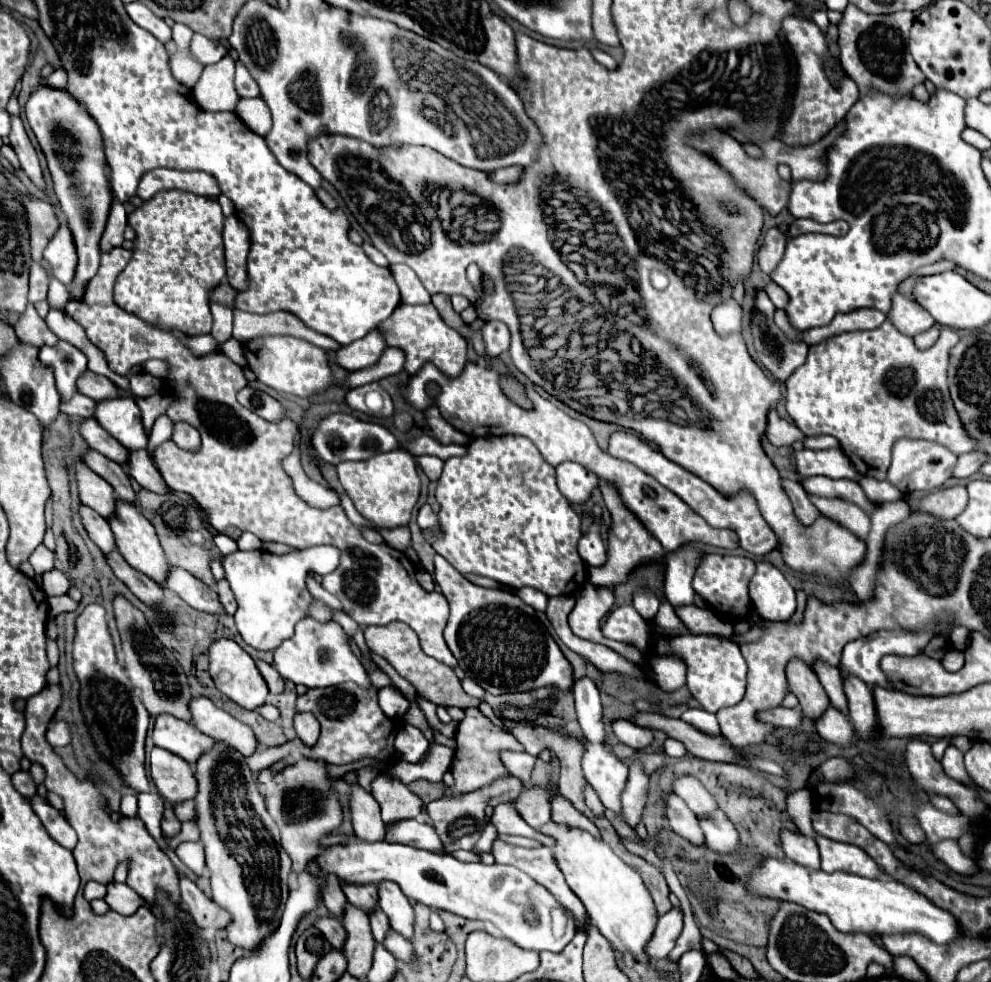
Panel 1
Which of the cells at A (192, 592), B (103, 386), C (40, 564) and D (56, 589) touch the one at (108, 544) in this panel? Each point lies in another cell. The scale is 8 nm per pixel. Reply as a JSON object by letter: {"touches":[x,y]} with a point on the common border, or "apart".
{"A":"apart","B":"apart","C":"apart","D":"apart"}

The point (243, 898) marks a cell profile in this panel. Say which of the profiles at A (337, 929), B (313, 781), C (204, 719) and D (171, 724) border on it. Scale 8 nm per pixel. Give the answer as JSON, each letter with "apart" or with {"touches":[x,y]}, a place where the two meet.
{"A":"apart","B":{"touches":[278,827]},"C":{"touches":[231,747]},"D":{"touches":[204,753]}}

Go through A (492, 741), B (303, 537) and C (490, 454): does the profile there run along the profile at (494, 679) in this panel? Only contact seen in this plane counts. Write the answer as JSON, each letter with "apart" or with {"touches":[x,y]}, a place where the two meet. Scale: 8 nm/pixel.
{"A":"apart","B":{"touches":[446,625]},"C":{"touches":[450,564]}}

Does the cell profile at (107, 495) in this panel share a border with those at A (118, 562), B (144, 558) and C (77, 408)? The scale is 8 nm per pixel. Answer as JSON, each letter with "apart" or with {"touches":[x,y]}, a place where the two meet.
{"A":"apart","B":{"touches":[114,508]},"C":"apart"}

